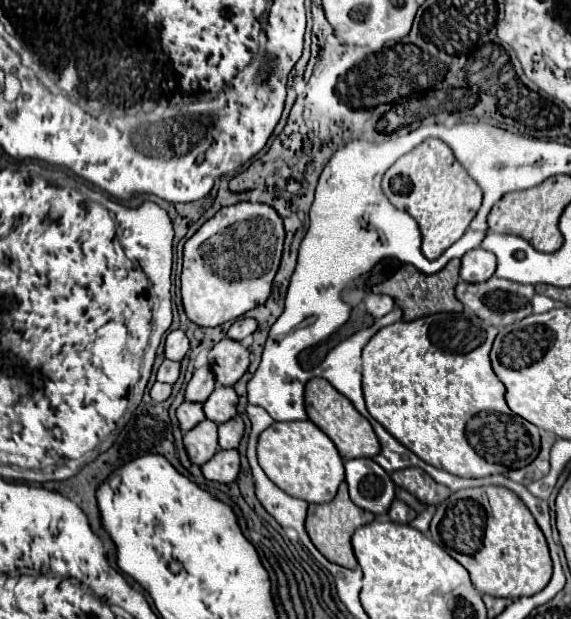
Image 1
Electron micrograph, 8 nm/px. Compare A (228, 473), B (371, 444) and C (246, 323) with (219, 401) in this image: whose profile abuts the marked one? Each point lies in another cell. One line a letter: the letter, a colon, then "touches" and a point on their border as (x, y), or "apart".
A: apart
B: apart
C: apart

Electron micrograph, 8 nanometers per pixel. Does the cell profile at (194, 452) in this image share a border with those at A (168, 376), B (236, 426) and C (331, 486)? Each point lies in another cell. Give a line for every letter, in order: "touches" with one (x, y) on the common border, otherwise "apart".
A: apart
B: touches (217, 437)
C: apart

